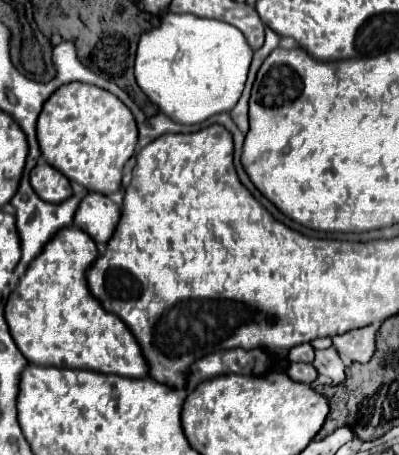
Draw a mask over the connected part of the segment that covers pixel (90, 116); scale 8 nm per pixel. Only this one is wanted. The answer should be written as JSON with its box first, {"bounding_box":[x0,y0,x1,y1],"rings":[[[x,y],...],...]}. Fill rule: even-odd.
{"bounding_box":[37,83,137,195],"rings":[[[67,83],[43,103],[37,141],[41,157],[69,181],[109,195],[119,189],[123,165],[135,153],[137,125],[131,111],[113,93],[87,83]]]}

